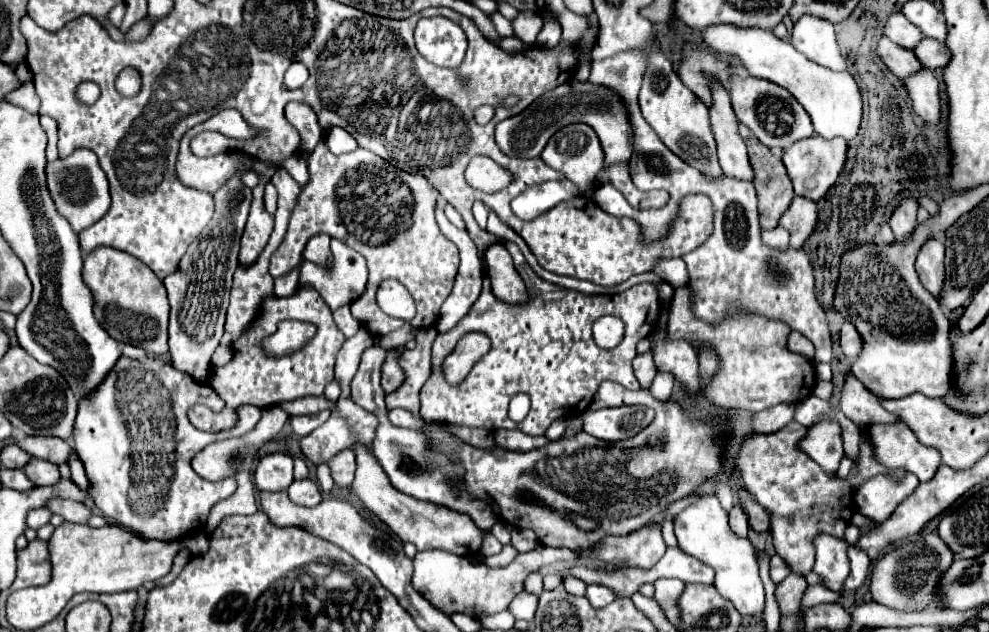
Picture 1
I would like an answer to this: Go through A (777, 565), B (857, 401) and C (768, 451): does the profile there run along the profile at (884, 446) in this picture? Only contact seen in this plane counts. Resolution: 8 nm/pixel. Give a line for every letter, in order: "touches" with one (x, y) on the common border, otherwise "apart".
A: apart
B: touches (883, 423)
C: touches (876, 456)

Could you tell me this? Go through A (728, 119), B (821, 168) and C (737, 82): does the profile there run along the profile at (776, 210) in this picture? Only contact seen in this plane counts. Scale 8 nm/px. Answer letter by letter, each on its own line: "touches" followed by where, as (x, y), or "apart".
A: touches (747, 152)
B: touches (788, 176)
C: touches (754, 135)

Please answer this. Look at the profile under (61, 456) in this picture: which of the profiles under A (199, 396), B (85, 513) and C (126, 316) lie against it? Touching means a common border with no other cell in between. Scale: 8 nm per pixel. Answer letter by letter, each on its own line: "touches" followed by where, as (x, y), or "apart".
A: touches (71, 446)
B: apart
C: apart

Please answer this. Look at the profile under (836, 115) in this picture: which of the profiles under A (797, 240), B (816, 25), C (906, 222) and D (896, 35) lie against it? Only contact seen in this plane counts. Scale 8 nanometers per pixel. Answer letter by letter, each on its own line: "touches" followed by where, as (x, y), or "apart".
A: apart
B: touches (816, 61)
C: apart
D: apart

